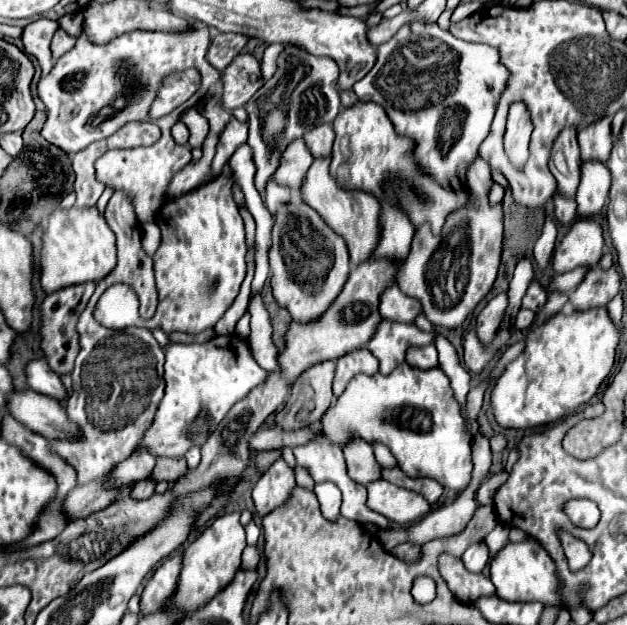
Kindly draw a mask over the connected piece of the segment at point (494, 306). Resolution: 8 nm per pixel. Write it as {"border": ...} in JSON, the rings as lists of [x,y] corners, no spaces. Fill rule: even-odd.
{"border":[[[501,292],[477,316],[475,332],[477,332],[477,338],[481,340],[483,346],[489,346],[493,342],[493,336],[497,334],[497,328],[499,328],[505,308],[507,308],[507,294]]]}

